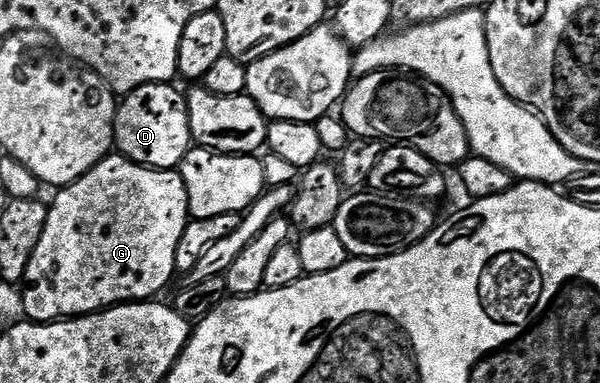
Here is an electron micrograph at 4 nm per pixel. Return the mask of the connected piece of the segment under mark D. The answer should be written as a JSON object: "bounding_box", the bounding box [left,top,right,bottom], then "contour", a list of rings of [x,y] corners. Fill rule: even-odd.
{"bounding_box":[114,83,192,171],"contour":[[[174,83],[140,85],[140,89],[128,93],[117,104],[114,112],[114,147],[133,163],[154,167],[158,171],[172,171],[181,168],[184,157],[191,149],[192,140],[186,95],[178,92],[176,88]]]}

